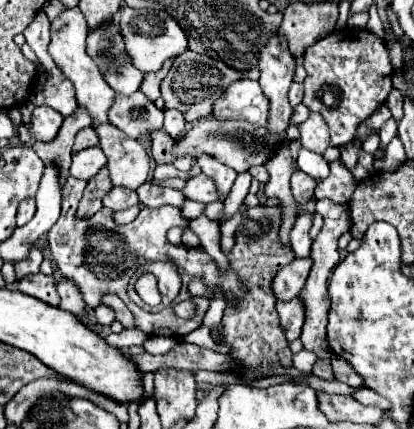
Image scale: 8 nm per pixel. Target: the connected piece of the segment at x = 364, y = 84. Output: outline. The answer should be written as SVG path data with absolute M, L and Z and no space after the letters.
M340 29L334 31L332 35L316 41L312 47L306 49L304 53L304 69L308 73L308 77L304 79L304 105L314 111L320 113L324 117L324 121L330 127L330 135L332 135L332 147L342 147L348 145L350 141L354 141L356 137L356 129L362 121L366 121L388 97L388 93L392 91L392 75L394 69L390 65L388 59L388 49L386 43L382 39L378 39L376 35L372 35L368 29Z

